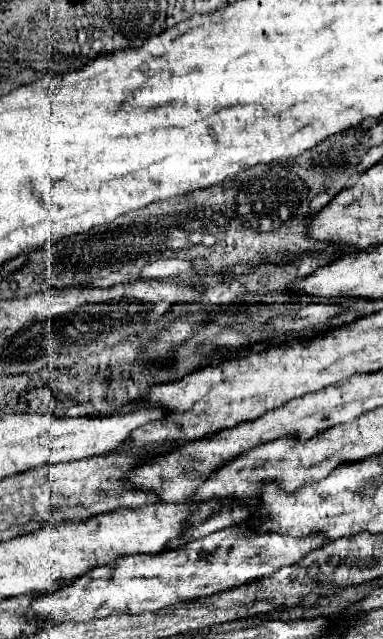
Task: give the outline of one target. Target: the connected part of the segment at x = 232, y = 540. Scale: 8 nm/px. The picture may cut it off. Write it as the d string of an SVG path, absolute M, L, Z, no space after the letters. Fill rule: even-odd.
M227 528L193 540L187 546L154 555L122 556L107 566L86 572L71 584L71 588L61 588L55 594L31 600L25 614L35 620L51 622L91 622L117 612L153 614L189 598L211 596L249 580L269 576L281 566L297 564L305 554L323 546L323 540L315 540L315 536L307 540L291 540L291 536L255 536L255 540L243 540L243 536L239 536L241 530L243 528ZM201 552L207 552L207 556L201 556Z

